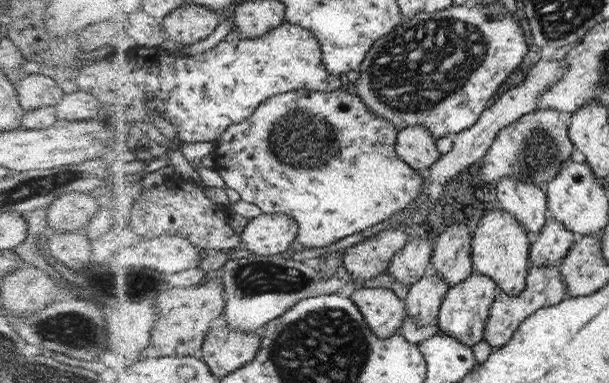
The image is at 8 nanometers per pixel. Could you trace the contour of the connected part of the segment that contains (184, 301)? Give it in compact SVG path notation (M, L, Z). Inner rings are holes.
M209 282L189 288L175 288L162 293L159 298L159 320L154 326L154 344L158 346L160 356L192 356L200 355L208 332L227 309L226 286L223 282Z

